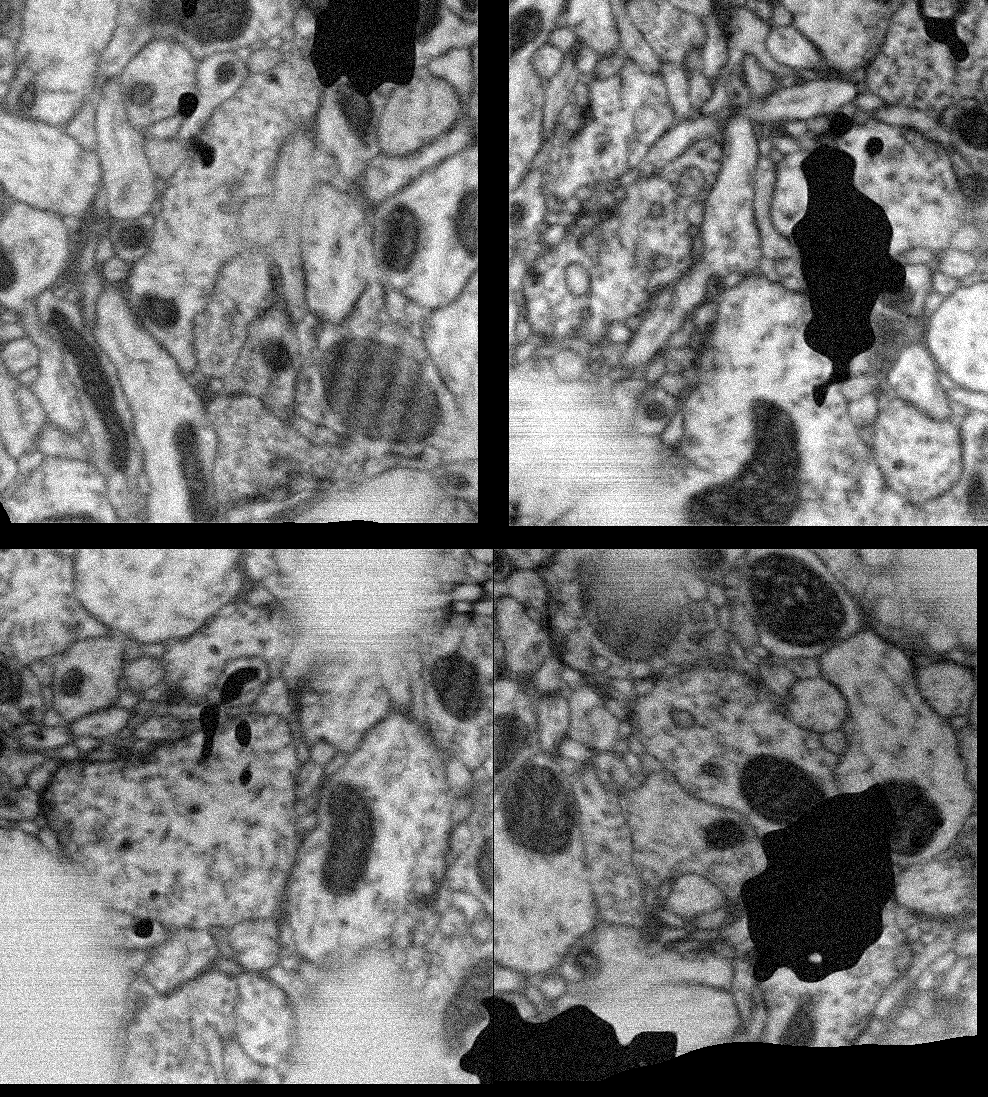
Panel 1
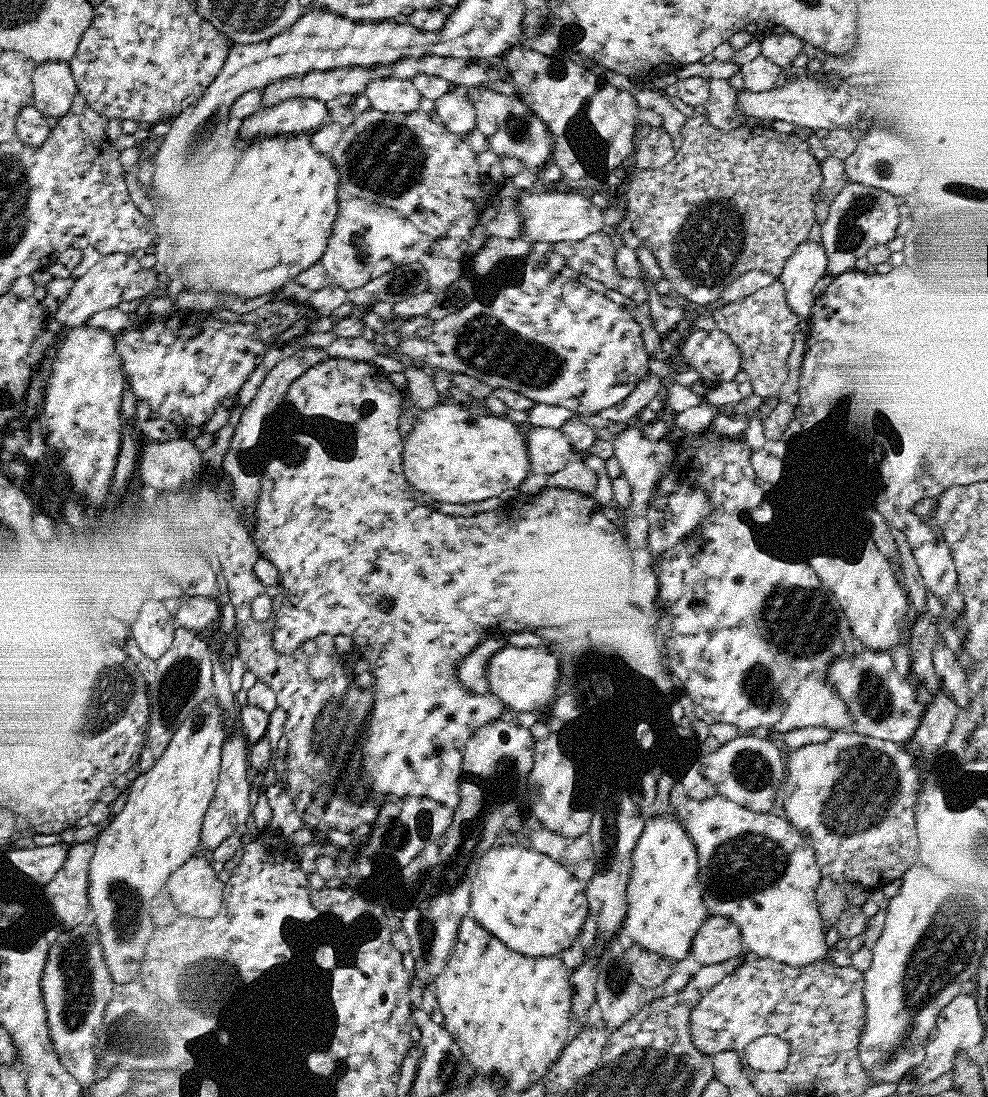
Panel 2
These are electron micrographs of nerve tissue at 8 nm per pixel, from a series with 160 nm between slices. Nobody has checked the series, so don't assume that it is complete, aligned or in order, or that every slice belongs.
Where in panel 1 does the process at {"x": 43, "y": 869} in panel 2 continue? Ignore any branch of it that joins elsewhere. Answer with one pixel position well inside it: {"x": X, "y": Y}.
{"x": 947, "y": 685}

